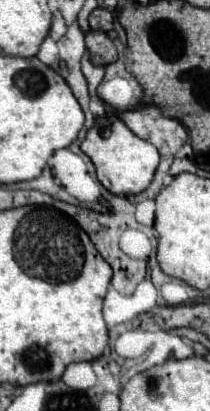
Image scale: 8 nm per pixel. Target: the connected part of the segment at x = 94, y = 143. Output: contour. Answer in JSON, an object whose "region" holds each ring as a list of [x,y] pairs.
{"region":[[[110,113],[104,117],[104,123],[94,123],[92,129],[88,129],[86,141],[82,141],[80,147],[92,159],[92,163],[96,167],[98,181],[110,193],[114,193],[114,195],[138,195],[150,185],[154,171],[160,163],[160,155],[152,143],[140,139],[124,123],[118,123],[118,121],[120,121],[120,117],[116,113]]]}

